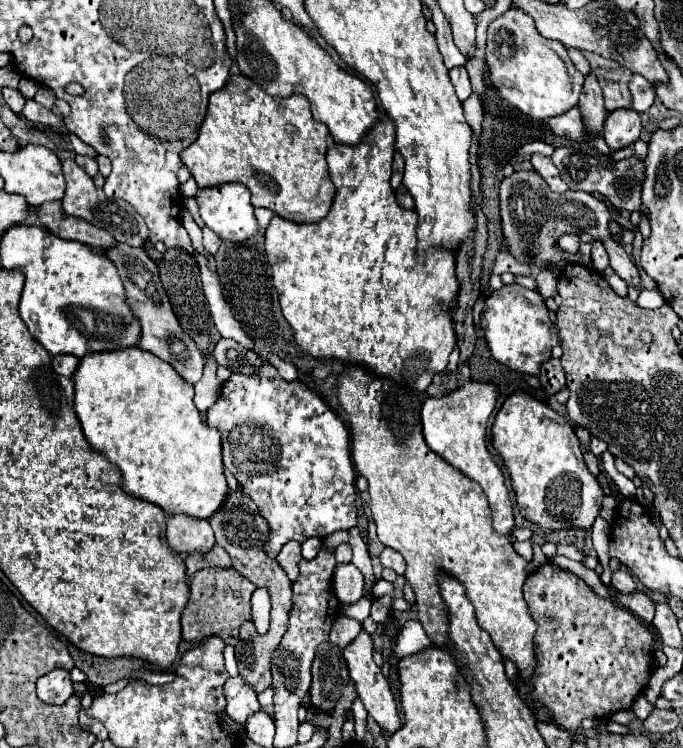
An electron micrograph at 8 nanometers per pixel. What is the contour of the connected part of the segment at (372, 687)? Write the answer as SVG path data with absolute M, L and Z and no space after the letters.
M361 630L361 634L345 648L345 660L349 664L349 674L355 680L357 686L357 694L361 698L361 702L365 704L369 716L385 730L385 732L397 732L401 728L401 720L397 714L397 704L395 704L395 696L391 692L391 686L387 682L387 678L381 674L381 668L373 662L373 640L371 636Z

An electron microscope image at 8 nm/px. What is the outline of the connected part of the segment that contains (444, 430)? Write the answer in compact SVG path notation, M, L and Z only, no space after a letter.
M471 380L441 398L425 398L421 406L421 424L429 448L435 454L439 454L443 460L447 460L451 466L465 472L465 476L481 484L485 496L489 498L489 506L493 510L493 528L501 536L509 538L515 524L513 506L509 500L509 492L505 488L503 472L493 462L485 444L487 420L495 408L495 402L497 402L497 388L493 384Z

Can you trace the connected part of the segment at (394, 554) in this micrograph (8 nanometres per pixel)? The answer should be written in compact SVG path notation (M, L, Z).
M385 548L385 550L381 552L379 560L381 560L381 564L383 564L385 568L391 568L391 570L397 572L397 574L405 574L405 560L403 560L403 556L401 556L397 550Z

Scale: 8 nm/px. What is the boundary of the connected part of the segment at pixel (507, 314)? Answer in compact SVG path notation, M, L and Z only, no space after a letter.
M519 284L503 286L487 296L481 326L493 358L523 374L537 374L539 366L551 358L552 348L559 342L557 328L553 328L555 324L541 294Z

